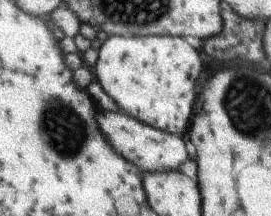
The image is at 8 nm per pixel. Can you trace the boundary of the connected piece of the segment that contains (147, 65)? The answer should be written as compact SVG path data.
M111 35L101 45L100 58L95 67L95 79L119 109L135 116L143 123L169 131L170 134L183 135L189 125L193 105L197 99L197 81L203 71L203 61L192 42L179 37Z

